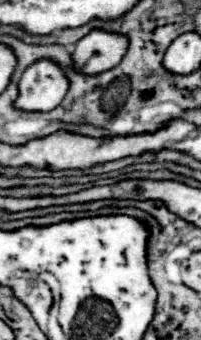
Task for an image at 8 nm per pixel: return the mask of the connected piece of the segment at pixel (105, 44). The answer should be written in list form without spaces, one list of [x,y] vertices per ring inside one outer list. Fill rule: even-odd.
[[[95,28],[75,44],[73,62],[83,74],[99,74],[115,68],[125,56],[127,48],[129,38],[125,34]]]

